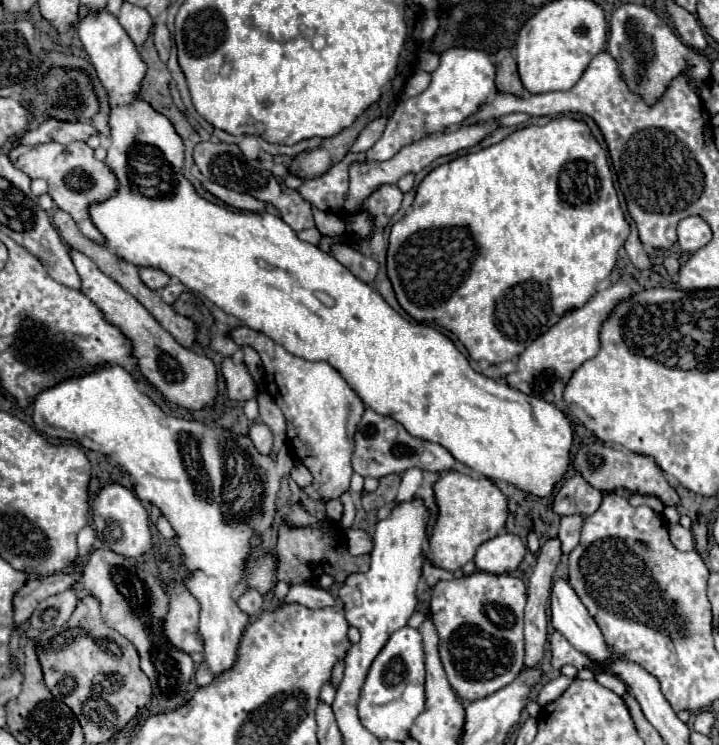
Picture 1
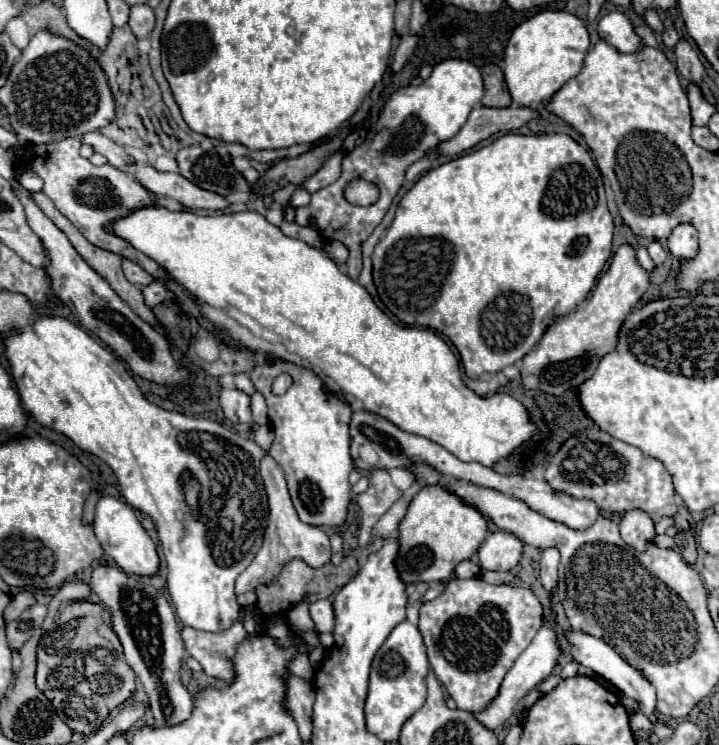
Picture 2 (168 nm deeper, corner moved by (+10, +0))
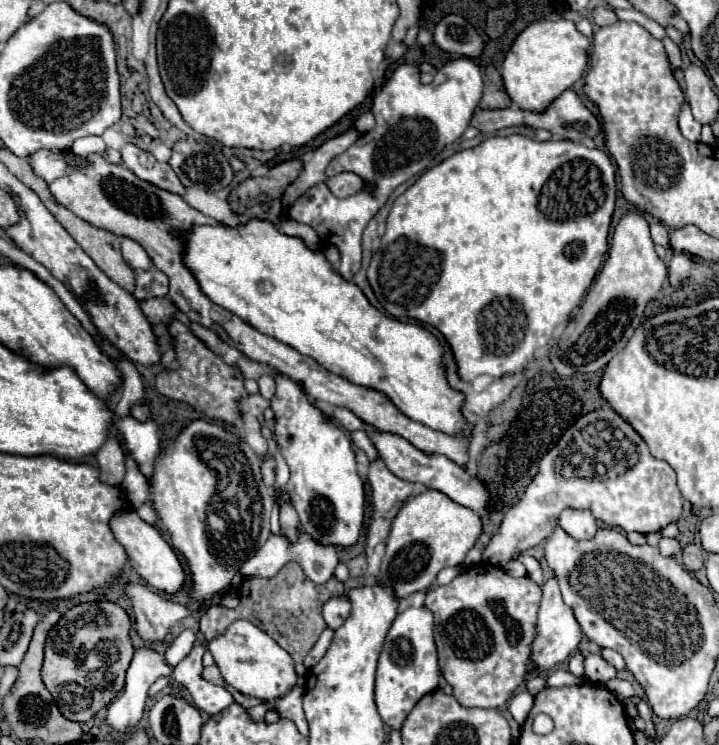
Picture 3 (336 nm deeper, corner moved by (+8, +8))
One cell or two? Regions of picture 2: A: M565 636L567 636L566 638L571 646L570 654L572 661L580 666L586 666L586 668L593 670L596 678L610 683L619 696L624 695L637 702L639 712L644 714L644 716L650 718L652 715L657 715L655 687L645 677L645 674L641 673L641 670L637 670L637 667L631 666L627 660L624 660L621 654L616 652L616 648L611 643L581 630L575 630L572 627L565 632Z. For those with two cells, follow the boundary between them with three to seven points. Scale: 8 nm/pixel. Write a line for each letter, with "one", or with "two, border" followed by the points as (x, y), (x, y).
A: one

